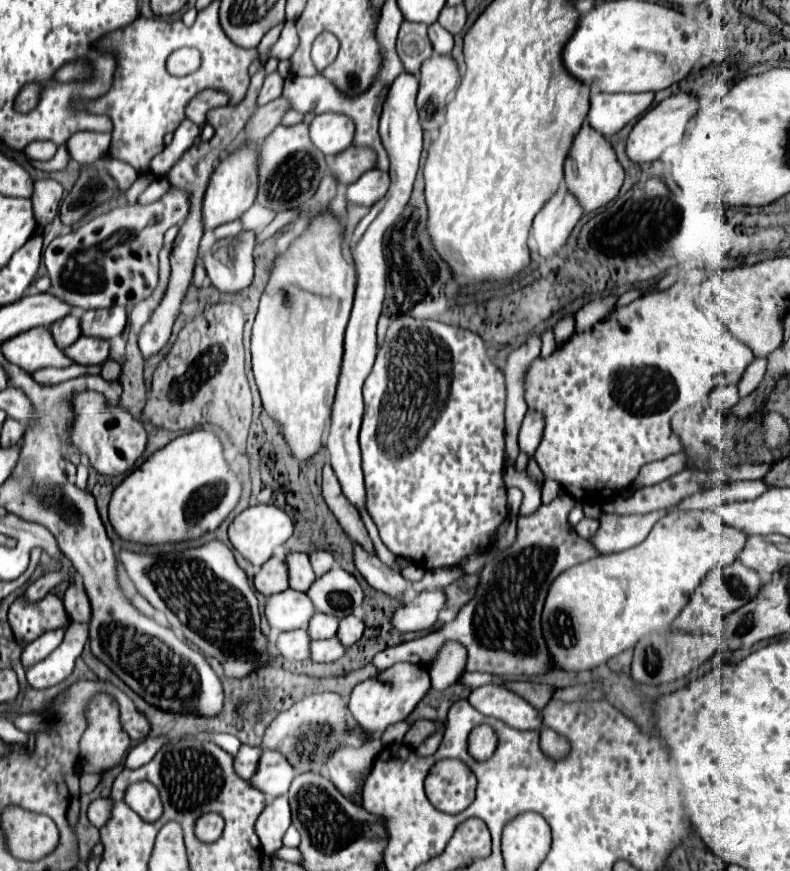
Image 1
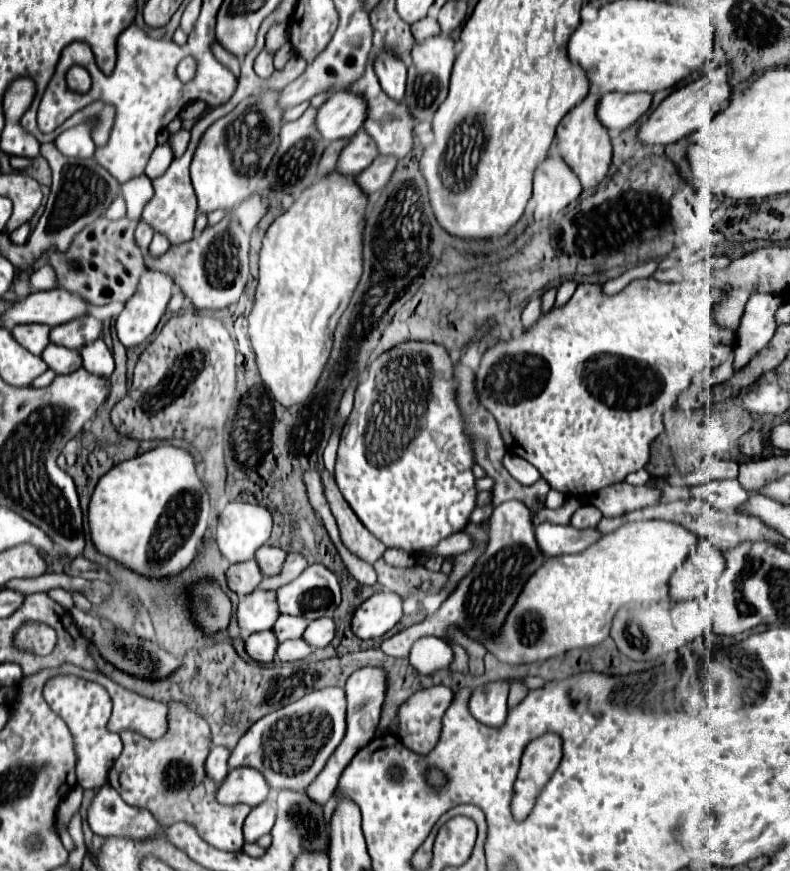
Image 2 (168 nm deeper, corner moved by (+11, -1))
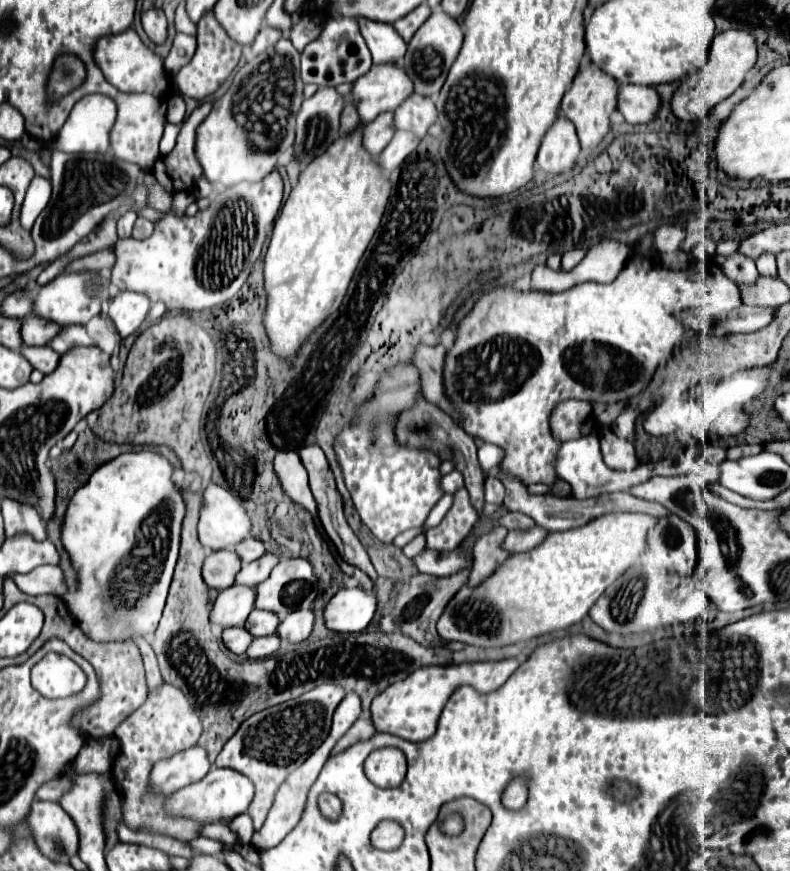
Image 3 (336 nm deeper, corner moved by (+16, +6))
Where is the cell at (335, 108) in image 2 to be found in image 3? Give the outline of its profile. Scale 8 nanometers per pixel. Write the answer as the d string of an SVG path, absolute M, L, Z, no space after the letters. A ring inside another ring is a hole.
M372 65L372 69L366 75L362 75L358 81L352 83L352 91L346 97L346 101L356 107L360 121L368 123L374 117L378 117L380 113L396 109L396 105L408 93L412 93L412 81L408 81L408 75L404 73L404 69L400 65Z

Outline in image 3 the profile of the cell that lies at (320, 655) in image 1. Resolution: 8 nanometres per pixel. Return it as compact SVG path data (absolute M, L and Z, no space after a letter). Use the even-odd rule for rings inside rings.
M278 635L258 637L256 641L252 641L252 649L248 649L246 657L250 657L250 659L262 659L262 657L270 657L278 649L280 649L280 637Z

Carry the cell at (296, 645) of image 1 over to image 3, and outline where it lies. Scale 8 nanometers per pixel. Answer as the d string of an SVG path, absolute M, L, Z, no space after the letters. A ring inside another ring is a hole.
M230 627L222 631L222 639L224 645L236 653L236 655L246 655L246 649L250 647L250 643L254 641L254 637L248 633L248 629L244 627Z

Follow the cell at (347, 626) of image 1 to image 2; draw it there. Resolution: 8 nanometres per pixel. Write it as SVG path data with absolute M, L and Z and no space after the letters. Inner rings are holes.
M321 618L309 622L309 628L305 628L303 638L311 648L323 648L327 646L335 636L335 622L331 618Z

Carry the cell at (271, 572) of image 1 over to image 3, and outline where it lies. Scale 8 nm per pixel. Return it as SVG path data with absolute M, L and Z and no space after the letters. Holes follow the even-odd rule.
M216 551L204 561L204 581L208 587L226 589L236 583L236 575L242 569L242 561L236 551Z

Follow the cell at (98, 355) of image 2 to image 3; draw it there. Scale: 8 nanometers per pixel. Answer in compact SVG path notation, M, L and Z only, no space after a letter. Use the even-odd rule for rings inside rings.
M66 325L64 333L56 337L56 341L52 341L50 347L54 347L58 353L64 355L72 347L92 347L92 345L96 345L96 341L88 335L84 325L70 325L70 327Z

